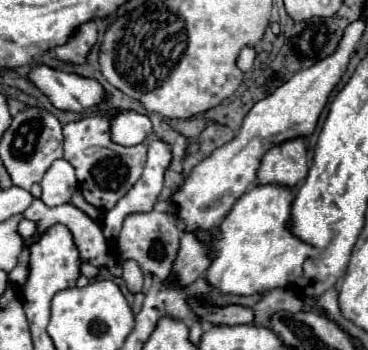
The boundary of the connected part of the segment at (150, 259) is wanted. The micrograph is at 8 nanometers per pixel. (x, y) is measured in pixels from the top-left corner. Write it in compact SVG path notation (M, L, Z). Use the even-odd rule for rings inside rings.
M149 211L149 213L133 213L125 219L123 229L119 233L119 255L123 259L133 259L139 267L151 275L157 275L165 285L169 285L167 277L171 275L171 265L177 257L179 239L177 239L177 223L165 211Z

